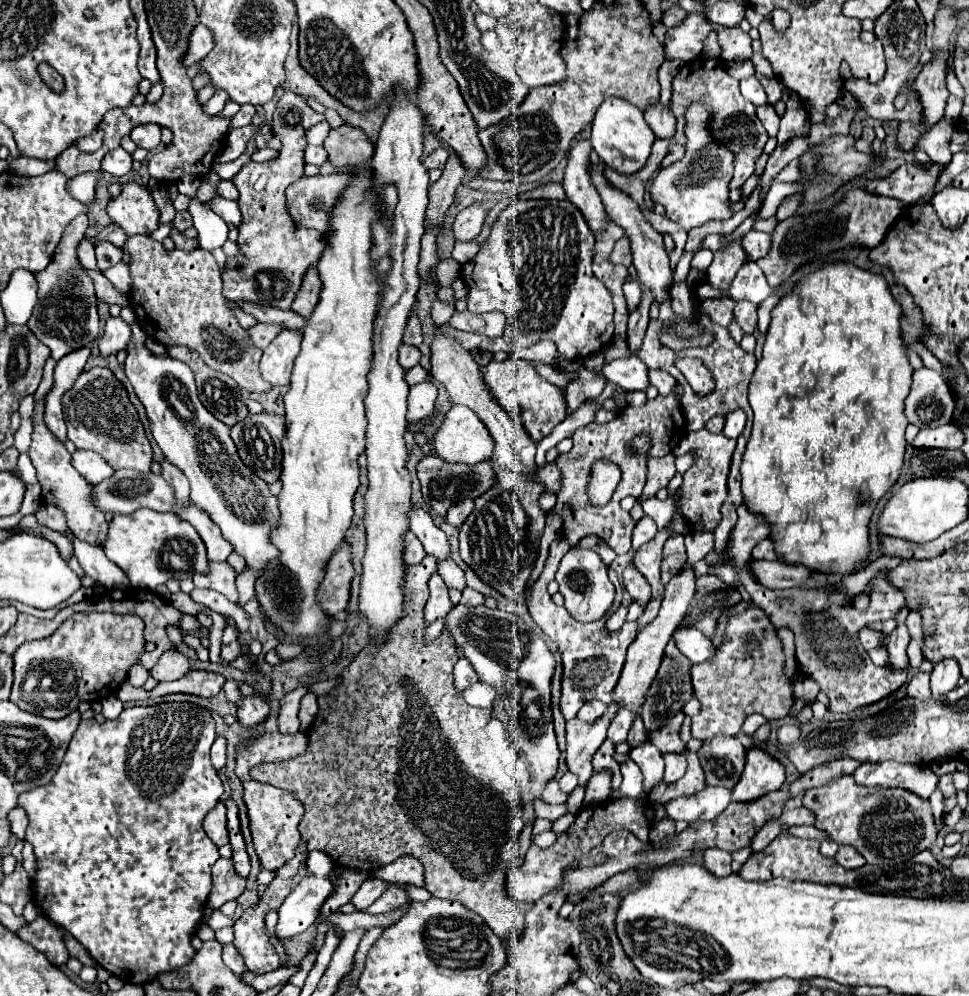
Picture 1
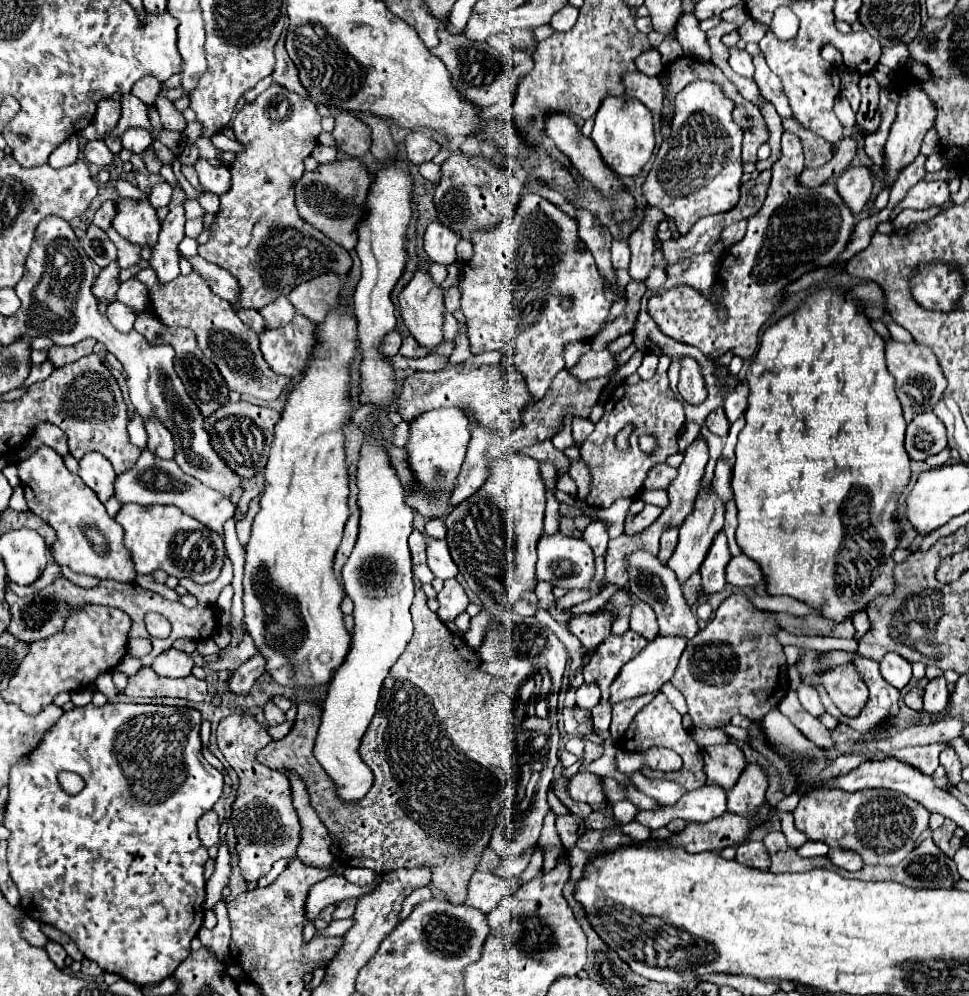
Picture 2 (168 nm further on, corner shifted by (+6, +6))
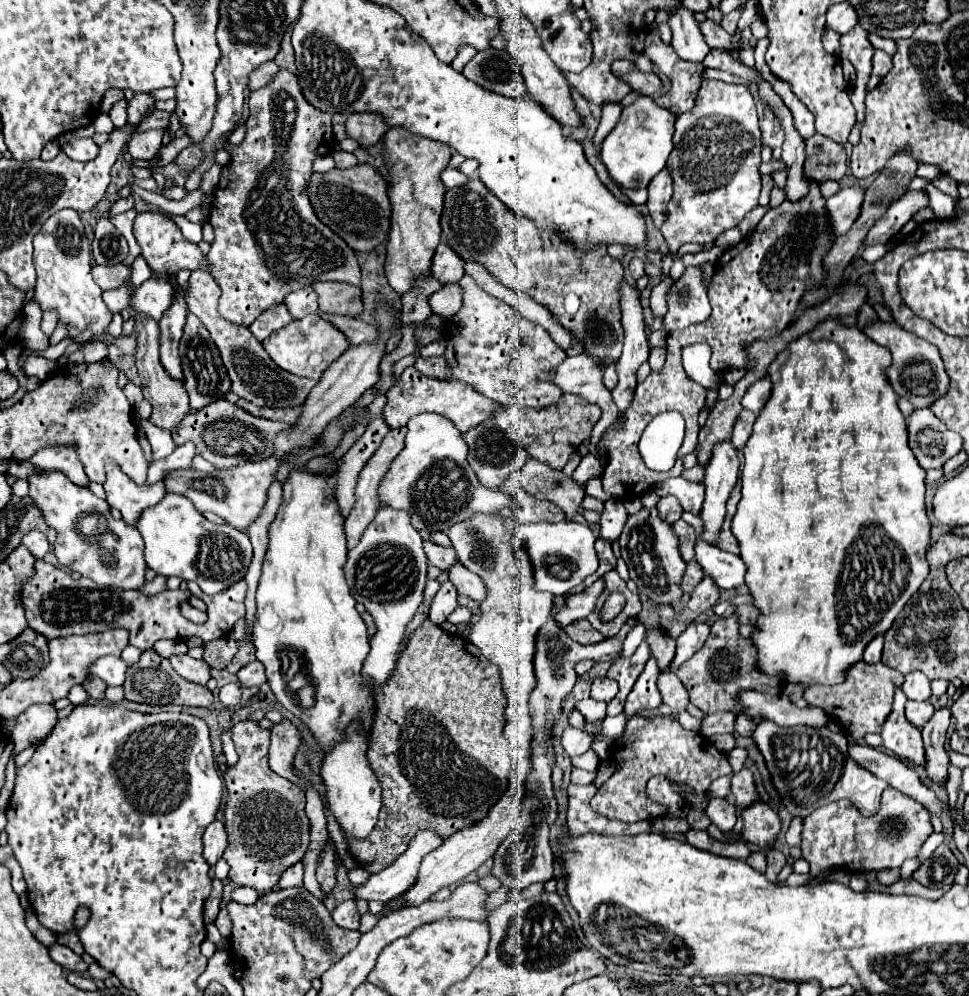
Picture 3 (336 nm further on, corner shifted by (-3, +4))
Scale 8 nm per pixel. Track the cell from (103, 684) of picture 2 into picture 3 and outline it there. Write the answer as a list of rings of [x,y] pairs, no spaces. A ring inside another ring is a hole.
[[[105,656],[103,660],[97,660],[97,664],[93,664],[91,668],[91,674],[101,678],[107,686],[121,686],[125,682],[125,672],[127,666],[117,656]]]

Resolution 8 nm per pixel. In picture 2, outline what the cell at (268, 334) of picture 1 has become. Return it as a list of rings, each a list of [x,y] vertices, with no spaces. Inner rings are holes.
[[[280,296],[280,298],[276,298],[276,302],[270,302],[268,306],[264,306],[260,310],[260,314],[264,316],[268,328],[280,328],[294,318],[296,308],[292,306],[292,302],[286,296]]]

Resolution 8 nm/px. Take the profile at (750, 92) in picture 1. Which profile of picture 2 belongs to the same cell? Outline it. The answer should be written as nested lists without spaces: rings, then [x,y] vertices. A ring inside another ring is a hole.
[[[728,46],[728,64],[734,72],[738,72],[740,76],[752,78],[754,74],[754,66],[752,66],[752,58],[746,50],[740,50],[736,46]]]

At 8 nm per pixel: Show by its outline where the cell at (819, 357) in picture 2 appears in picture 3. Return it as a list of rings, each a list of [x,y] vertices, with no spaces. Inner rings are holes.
[[[827,318],[807,334],[793,340],[769,366],[767,378],[773,384],[771,398],[755,420],[753,434],[745,444],[745,464],[741,470],[743,490],[733,518],[733,534],[741,544],[741,558],[747,564],[745,584],[753,596],[753,604],[761,610],[757,620],[759,632],[753,634],[753,642],[759,650],[757,666],[769,674],[783,674],[787,684],[839,684],[845,668],[863,658],[867,642],[887,632],[893,620],[917,592],[929,574],[925,552],[929,548],[929,518],[925,514],[925,470],[917,464],[907,438],[907,420],[899,410],[899,398],[887,380],[887,368],[891,364],[889,350],[863,334],[859,328],[847,328],[835,318]]]

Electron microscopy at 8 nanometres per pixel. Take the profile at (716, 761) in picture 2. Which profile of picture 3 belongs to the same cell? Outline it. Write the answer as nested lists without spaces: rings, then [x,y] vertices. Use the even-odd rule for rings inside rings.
[[[743,766],[739,772],[733,772],[731,794],[733,794],[733,800],[735,800],[735,804],[739,808],[747,808],[755,800],[759,800],[753,774],[751,774],[751,770],[747,766]]]

